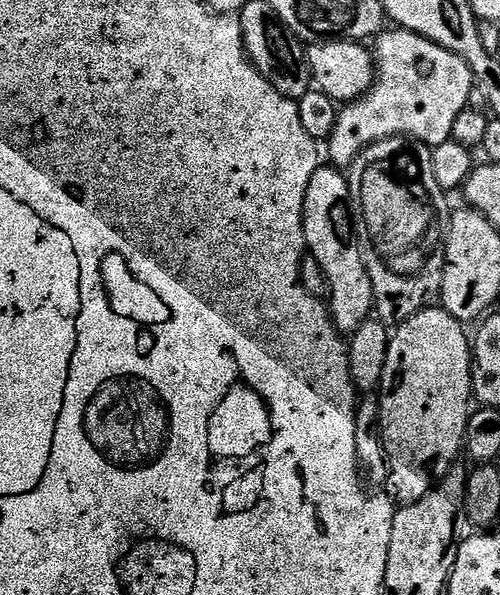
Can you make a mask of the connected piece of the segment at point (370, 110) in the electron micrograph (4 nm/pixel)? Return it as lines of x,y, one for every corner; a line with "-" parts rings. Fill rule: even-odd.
388,27
375,38
374,60
376,82
363,97
347,102
341,108
338,123
326,142
326,157
333,166
351,167
356,156
366,146
387,137
410,137
413,141
421,141
429,147
451,141
454,119
458,119
458,115
462,115
469,108
468,100
474,88
470,67
457,53
438,47
438,43
411,33
408,29

